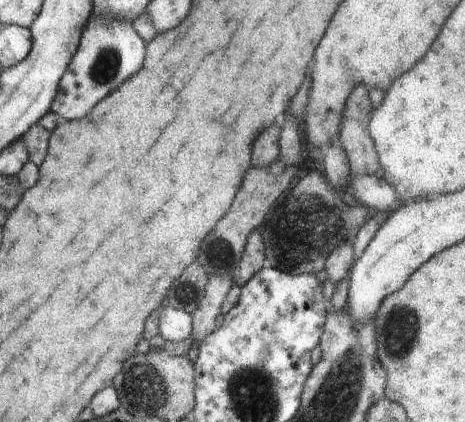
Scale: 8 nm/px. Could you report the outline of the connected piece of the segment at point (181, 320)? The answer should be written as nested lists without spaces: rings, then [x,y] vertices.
[[[166,306],[158,310],[159,335],[170,342],[188,342],[192,332],[192,316],[184,310]]]

